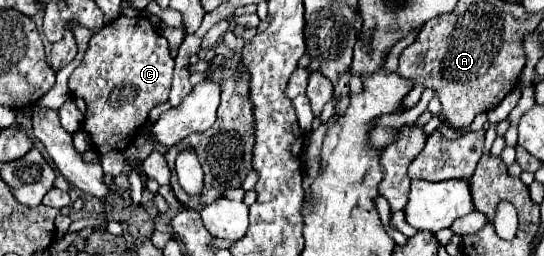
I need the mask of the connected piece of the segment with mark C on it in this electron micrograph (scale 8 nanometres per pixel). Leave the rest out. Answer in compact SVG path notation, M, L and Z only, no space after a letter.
M121 16L105 24L91 38L83 62L69 76L69 88L73 96L81 96L87 104L83 128L97 150L127 148L137 128L145 124L149 110L167 102L173 66L175 62L169 56L167 40L157 34L157 28L145 16Z

